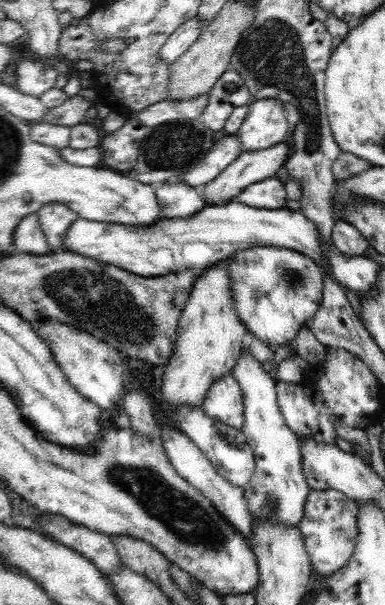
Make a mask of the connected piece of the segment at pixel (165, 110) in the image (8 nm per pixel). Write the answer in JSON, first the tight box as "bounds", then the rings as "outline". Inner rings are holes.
{"bounds":[137,93,208,128],"outline":[[[208,93],[189,97],[188,99],[167,99],[149,106],[147,110],[137,114],[137,120],[149,128],[170,120],[197,118],[208,103]]]}

